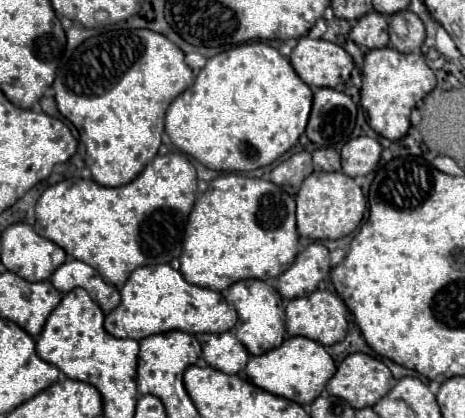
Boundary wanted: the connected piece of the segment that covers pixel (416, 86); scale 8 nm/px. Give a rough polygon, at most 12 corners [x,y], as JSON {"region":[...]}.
{"region":[[365,55],[361,107],[381,137],[401,139],[437,85],[423,55]]}

